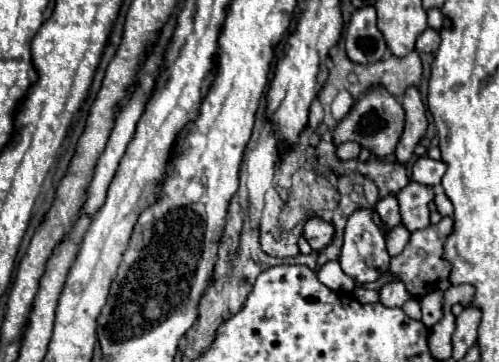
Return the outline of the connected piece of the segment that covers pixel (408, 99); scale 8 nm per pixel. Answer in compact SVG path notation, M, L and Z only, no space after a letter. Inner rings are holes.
M408 88L408 92L402 98L402 106L406 112L406 124L404 124L404 132L400 136L400 142L394 150L396 164L408 164L408 160L412 158L414 146L420 142L420 138L424 136L426 126L428 126L426 108L424 108L416 88Z

